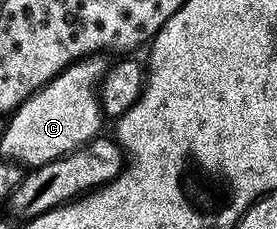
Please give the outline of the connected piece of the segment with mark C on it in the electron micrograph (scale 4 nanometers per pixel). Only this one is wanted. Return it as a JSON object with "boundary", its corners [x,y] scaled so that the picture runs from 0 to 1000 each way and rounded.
{"boundary":[[[336,240],[231,297],[170,367],[97,424],[97,699],[112,734],[155,725],[274,659],[368,572],[368,463],[350,380],[372,323],[368,249]]]}

